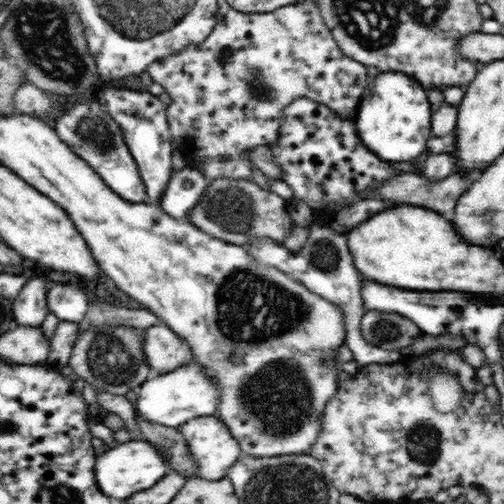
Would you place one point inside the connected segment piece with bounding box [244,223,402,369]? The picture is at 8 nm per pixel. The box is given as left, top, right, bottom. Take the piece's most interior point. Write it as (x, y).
(324, 265)

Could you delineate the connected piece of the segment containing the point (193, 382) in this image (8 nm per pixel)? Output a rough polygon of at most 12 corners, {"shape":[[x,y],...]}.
{"shape":[[200,364],[153,375],[135,410],[178,428],[216,414],[217,387]]}

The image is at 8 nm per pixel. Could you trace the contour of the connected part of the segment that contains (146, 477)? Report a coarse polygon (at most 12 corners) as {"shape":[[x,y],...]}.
{"shape":[[140,439],[118,443],[94,463],[101,494],[126,500],[172,472]]}

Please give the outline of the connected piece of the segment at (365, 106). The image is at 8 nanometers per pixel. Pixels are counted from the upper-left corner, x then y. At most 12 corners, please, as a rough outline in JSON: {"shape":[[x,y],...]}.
{"shape":[[380,74],[351,116],[377,158],[414,161],[433,136],[425,88]]}

